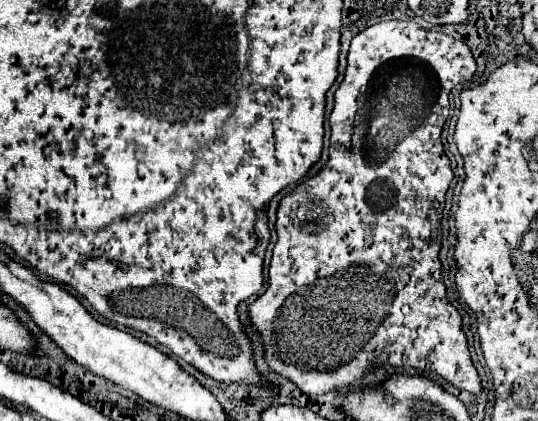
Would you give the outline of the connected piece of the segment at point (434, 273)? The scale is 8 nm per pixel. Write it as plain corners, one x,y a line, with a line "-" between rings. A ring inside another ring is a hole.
412,21
376,23
376,25
364,29
362,33
358,33
352,39
352,45
350,45
350,51
348,51
348,71
346,71
344,81
336,89
336,103
334,103
334,109
330,113
332,135
330,135
330,159
326,163
328,167
324,165
324,169
318,173
318,177
302,181
290,195
286,195
282,199
282,203
278,207
278,221
276,221
278,243
274,247
274,255
272,255
272,263
270,263
270,285
268,285
266,293
260,295
250,305
250,319
256,327
256,331
264,339
266,361
268,361
270,369
298,385
300,391
308,395
311,400
316,399
325,392
338,390
341,386
354,385
374,365
388,365
388,363
392,367
404,367
404,369
418,369
418,371
426,371
426,373
436,373
436,375
444,377
446,381
450,381
452,385
456,385
460,389
466,389
474,395
478,395
482,391
480,377
478,377
476,367
472,365
466,335
462,331
462,317
450,305
450,301
446,297
446,285
442,281
442,265
440,265
440,259
438,259
438,245
434,245
436,237
432,235
432,225
430,225
430,219
428,219
428,213
432,209
434,211
444,209
444,195
448,191
450,181
454,179
454,173
450,169
450,161
448,161
448,157
444,153
444,147
442,147
442,141
440,141
440,133
442,133
442,127
444,127
446,117
448,117
448,115
444,115
446,109
448,109
448,93
454,85
458,85
462,81
470,81
474,77
474,73
476,73
476,61
474,61
474,57
472,57
466,43
462,43
454,37
448,37
444,33
424,31
-
372,79
374,81
376,79
388,81
388,97
386,97
388,123
400,123
400,137
394,135
394,137
388,139
386,151
378,151
378,163
376,163
376,153
370,153
370,157
368,157
368,155
358,155
356,151
350,151
352,121
354,121
356,111
360,107
360,85
370,85

